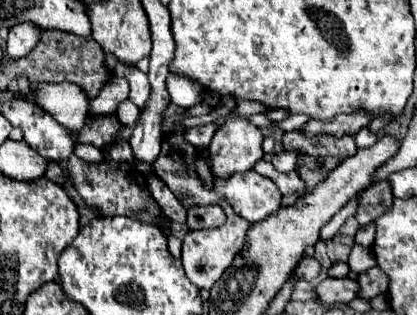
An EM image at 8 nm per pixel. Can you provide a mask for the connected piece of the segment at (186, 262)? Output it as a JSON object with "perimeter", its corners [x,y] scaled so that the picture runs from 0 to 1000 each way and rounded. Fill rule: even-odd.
{"perimeter":[[[528,638],[525,651],[535,660],[544,686],[544,705],[530,724],[501,724],[501,730],[453,730],[439,756],[439,787],[434,787],[434,825],[439,825],[439,851],[448,883],[477,908],[477,914],[506,914],[530,870],[540,863],[540,851],[559,832],[564,806],[578,800],[583,775],[588,775],[588,737],[597,730],[597,705],[588,705],[583,692],[573,692],[564,679],[559,660],[540,638]]]}

